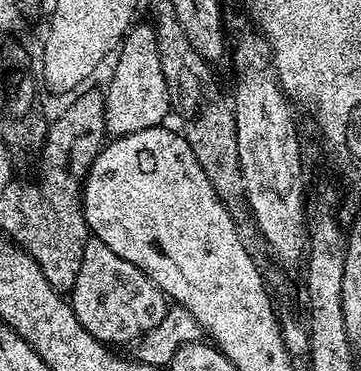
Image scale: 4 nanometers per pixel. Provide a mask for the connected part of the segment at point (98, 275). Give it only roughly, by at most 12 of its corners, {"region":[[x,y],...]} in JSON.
{"region":[[85,244],[69,301],[82,327],[129,344],[163,320],[143,270]]}

